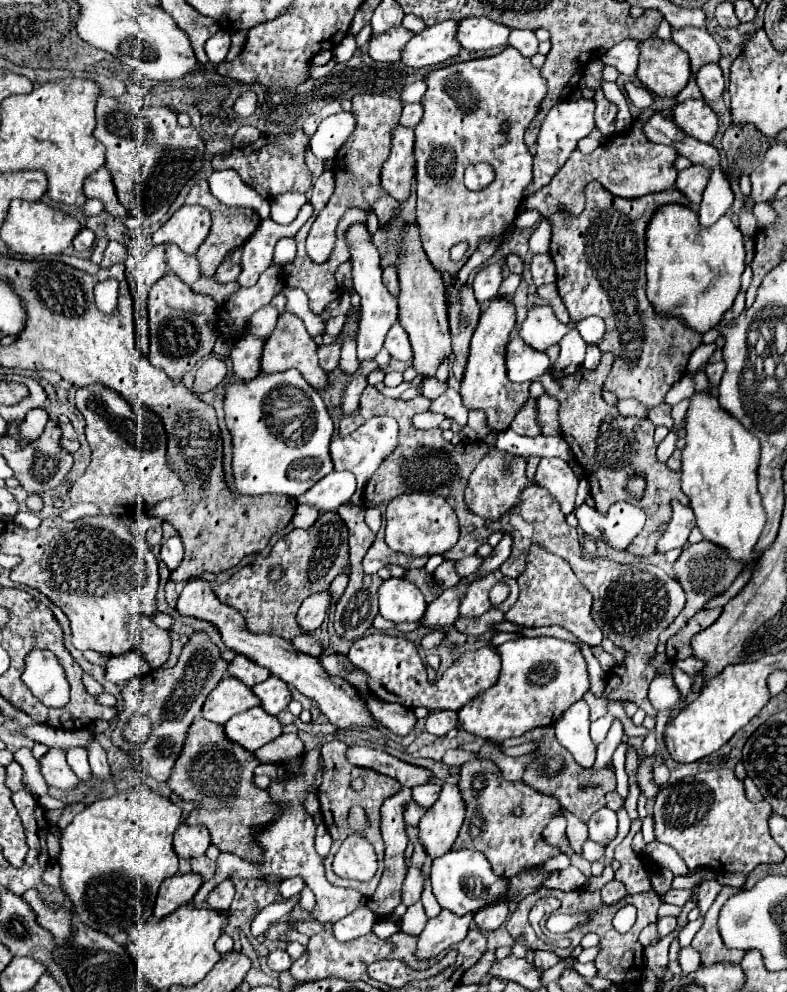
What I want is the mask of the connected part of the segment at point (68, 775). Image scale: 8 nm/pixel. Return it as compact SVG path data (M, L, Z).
M50 750L42 760L42 776L48 782L48 786L60 788L60 790L72 790L78 786L76 774L70 770L66 762L66 754L62 750Z

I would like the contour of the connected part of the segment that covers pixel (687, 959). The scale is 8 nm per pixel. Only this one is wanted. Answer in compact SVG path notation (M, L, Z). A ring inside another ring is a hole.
M680 948L680 952L678 952L678 962L680 962L680 968L688 974L688 972L692 972L692 970L696 970L696 968L700 968L700 956L698 956L698 952L694 950L694 948Z

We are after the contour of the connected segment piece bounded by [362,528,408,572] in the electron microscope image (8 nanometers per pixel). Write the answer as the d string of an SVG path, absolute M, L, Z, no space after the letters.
M380 528L376 542L368 550L368 554L364 556L362 564L364 564L364 572L378 572L380 568L384 568L388 564L398 564L398 566L408 568L408 556L392 552L384 542L384 528Z

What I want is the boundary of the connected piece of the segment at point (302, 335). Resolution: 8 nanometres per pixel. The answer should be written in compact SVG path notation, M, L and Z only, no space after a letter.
M284 312L284 314L280 314L276 328L272 330L272 336L264 344L262 372L284 372L288 368L296 368L304 376L304 380L316 390L320 390L328 384L328 374L318 364L316 344L312 340L312 336L306 332L304 322L298 316L294 316L290 312Z

